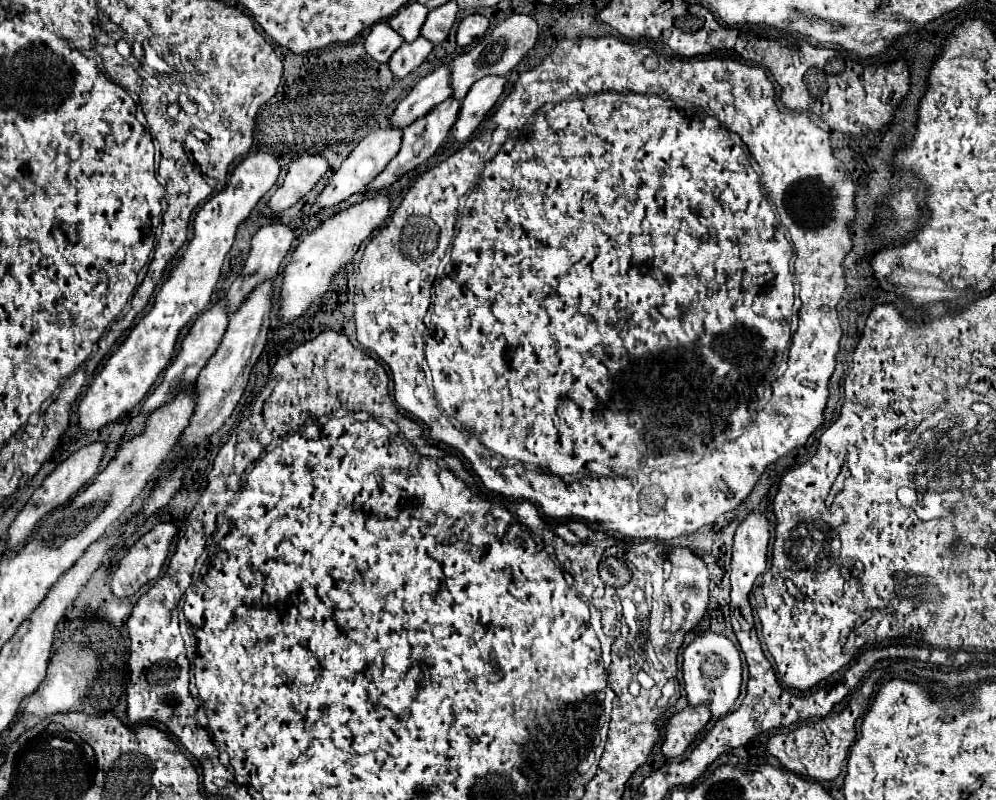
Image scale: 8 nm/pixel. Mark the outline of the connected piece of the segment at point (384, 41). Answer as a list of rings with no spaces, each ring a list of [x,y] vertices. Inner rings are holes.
[[[379,21],[373,25],[371,33],[367,35],[365,49],[367,49],[369,57],[373,57],[375,61],[387,63],[391,59],[391,55],[399,49],[401,43],[403,43],[401,35],[397,31],[393,31],[387,21]]]

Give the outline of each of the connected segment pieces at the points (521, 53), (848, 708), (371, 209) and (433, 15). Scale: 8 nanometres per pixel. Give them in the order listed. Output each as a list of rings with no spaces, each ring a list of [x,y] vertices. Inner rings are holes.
[[[513,13],[505,21],[495,25],[491,31],[487,31],[475,47],[471,47],[465,53],[459,53],[453,59],[453,63],[451,63],[453,97],[463,99],[467,95],[467,91],[471,89],[471,85],[485,75],[507,75],[511,69],[515,69],[521,63],[521,59],[527,55],[527,51],[535,45],[537,33],[539,33],[537,21],[523,13]]]
[[[871,673],[865,683],[861,685],[859,691],[855,691],[855,695],[849,699],[849,703],[835,715],[827,715],[815,723],[805,723],[805,725],[799,725],[797,729],[793,731],[787,731],[787,733],[775,733],[769,737],[767,741],[767,751],[777,757],[781,761],[781,765],[793,773],[799,773],[799,775],[807,775],[807,777],[813,777],[813,779],[819,779],[819,781],[829,781],[829,779],[835,779],[839,773],[841,773],[841,767],[843,767],[843,761],[847,757],[847,751],[855,739],[855,721],[857,717],[861,717],[865,713],[865,709],[869,707],[869,699],[871,699],[871,691],[873,691],[873,685],[881,681],[879,679],[879,673]]]
[[[373,195],[367,197],[355,205],[349,205],[335,215],[331,215],[325,223],[321,223],[313,233],[305,235],[299,243],[299,247],[293,251],[291,263],[285,269],[283,287],[281,287],[281,311],[279,317],[285,321],[293,321],[303,315],[303,311],[317,301],[331,285],[333,275],[337,269],[351,261],[357,253],[359,245],[385,223],[391,209],[391,197],[389,195]]]
[[[449,1],[449,3],[441,5],[439,9],[433,9],[427,15],[427,23],[421,29],[421,35],[435,45],[445,41],[445,37],[449,35],[449,29],[453,27],[453,23],[457,19],[457,11],[459,11],[459,7],[455,1]]]

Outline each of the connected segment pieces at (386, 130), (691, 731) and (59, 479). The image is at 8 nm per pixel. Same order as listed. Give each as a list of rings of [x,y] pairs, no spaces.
[[[381,125],[379,129],[375,129],[373,133],[369,133],[353,151],[351,155],[343,161],[343,165],[339,167],[339,171],[333,173],[333,177],[329,179],[327,187],[323,189],[323,193],[317,197],[319,207],[329,207],[335,203],[341,203],[343,199],[347,199],[353,193],[365,191],[367,185],[387,167],[387,163],[397,155],[399,147],[401,147],[401,135],[403,131],[393,131],[391,127]]]
[[[701,703],[697,707],[687,705],[683,711],[671,715],[663,727],[661,751],[665,753],[665,757],[673,759],[683,755],[709,719],[711,719],[711,713],[707,703],[705,705]]]
[[[97,441],[97,443],[89,443],[89,445],[81,447],[79,451],[71,453],[61,465],[57,465],[55,471],[49,473],[49,475],[43,479],[41,487],[31,495],[29,503],[21,509],[21,513],[17,515],[15,523],[9,527],[9,549],[13,549],[15,545],[23,543],[23,541],[31,535],[31,531],[37,527],[37,523],[39,523],[47,513],[51,513],[53,509],[61,507],[61,505],[63,505],[65,501],[69,501],[71,497],[75,497],[77,491],[79,491],[81,487],[85,487],[85,485],[95,477],[95,473],[99,471],[99,465],[101,465],[101,459],[103,459],[103,457],[105,457],[105,443],[103,443],[103,441]]]

